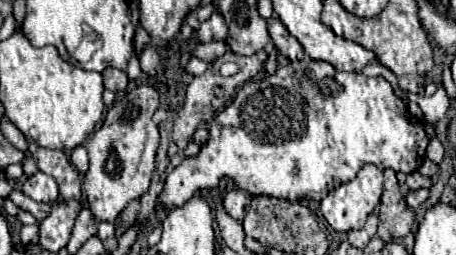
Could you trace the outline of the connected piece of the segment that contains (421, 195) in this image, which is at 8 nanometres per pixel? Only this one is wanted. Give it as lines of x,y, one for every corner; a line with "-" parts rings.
417,189
417,191
409,191
409,193
405,195
405,201
407,201
407,205
409,205
411,209
415,209
415,207
419,207
427,197
429,197
429,189

